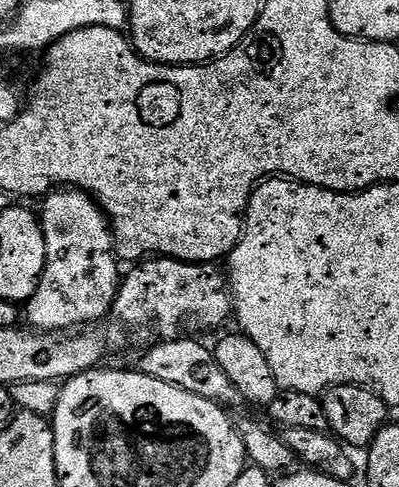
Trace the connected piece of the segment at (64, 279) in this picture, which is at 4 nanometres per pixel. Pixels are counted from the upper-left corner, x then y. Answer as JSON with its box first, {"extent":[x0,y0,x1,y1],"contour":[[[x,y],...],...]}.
{"extent":[25,189,121,333],"contour":[[[56,189],[42,203],[43,211],[38,212],[38,217],[45,233],[45,269],[39,279],[37,293],[33,293],[25,305],[25,319],[40,333],[71,333],[98,324],[95,323],[98,319],[106,320],[111,314],[121,282],[121,260],[115,253],[111,220],[92,196],[78,189]]]}

